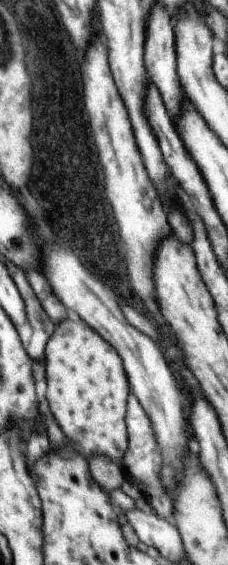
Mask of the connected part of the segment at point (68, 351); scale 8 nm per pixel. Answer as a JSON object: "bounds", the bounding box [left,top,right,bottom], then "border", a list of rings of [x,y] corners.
{"bounds":[46,314,128,463],"border":[[[71,314],[56,325],[46,348],[46,357],[48,410],[64,437],[86,459],[92,454],[100,454],[119,463],[127,446],[124,411],[128,385],[117,350],[78,318],[78,314]]]}

